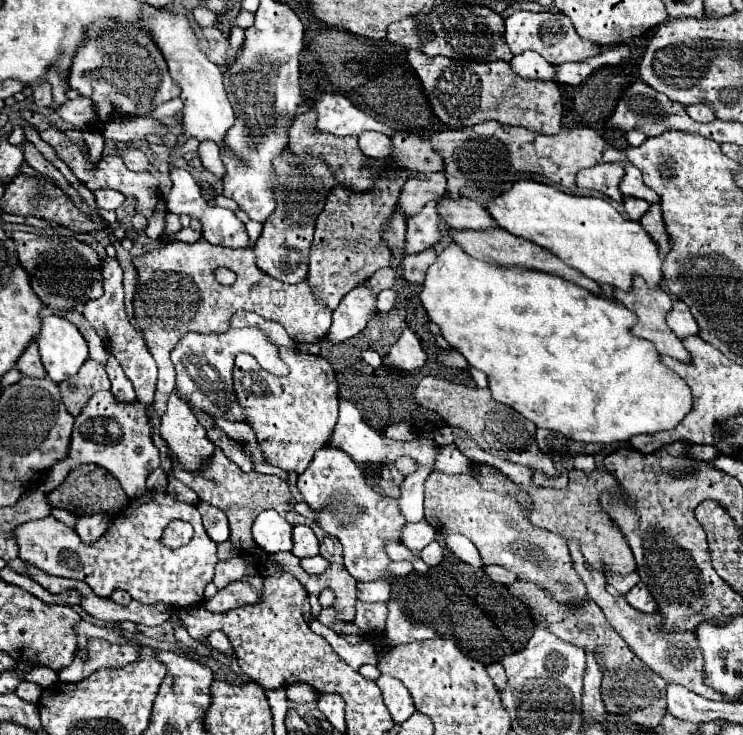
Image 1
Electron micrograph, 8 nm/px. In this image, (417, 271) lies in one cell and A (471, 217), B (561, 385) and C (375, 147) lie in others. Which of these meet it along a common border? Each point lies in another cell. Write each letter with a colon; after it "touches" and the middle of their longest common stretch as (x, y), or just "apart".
A: apart
B: touches (427, 268)
C: apart

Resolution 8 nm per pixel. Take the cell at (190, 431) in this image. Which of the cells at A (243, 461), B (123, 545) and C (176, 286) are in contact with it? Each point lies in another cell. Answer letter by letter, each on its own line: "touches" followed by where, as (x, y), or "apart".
A: touches (210, 439)
B: apart
C: touches (166, 403)

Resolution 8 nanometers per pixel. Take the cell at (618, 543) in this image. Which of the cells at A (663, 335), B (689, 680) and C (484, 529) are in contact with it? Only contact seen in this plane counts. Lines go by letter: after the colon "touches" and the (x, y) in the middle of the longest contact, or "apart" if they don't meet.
A: apart
B: touches (584, 556)
C: touches (546, 528)

